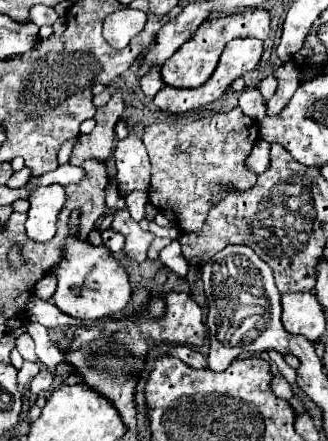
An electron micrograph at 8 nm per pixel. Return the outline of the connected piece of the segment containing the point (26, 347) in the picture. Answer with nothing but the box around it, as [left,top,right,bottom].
[16,333,36,361]

